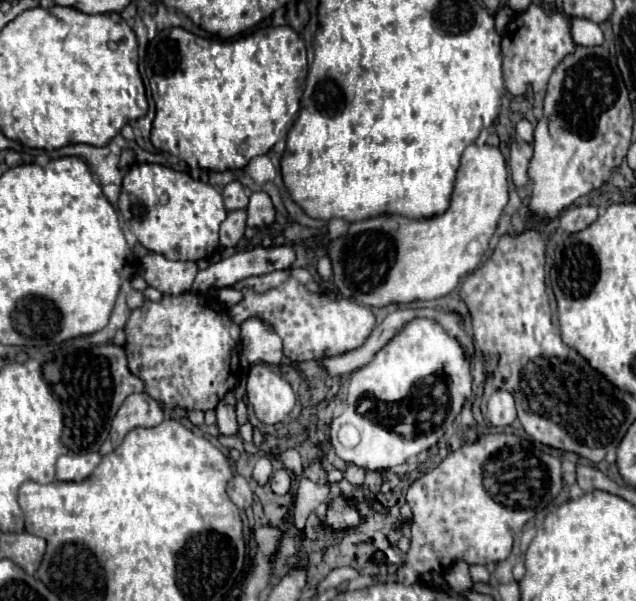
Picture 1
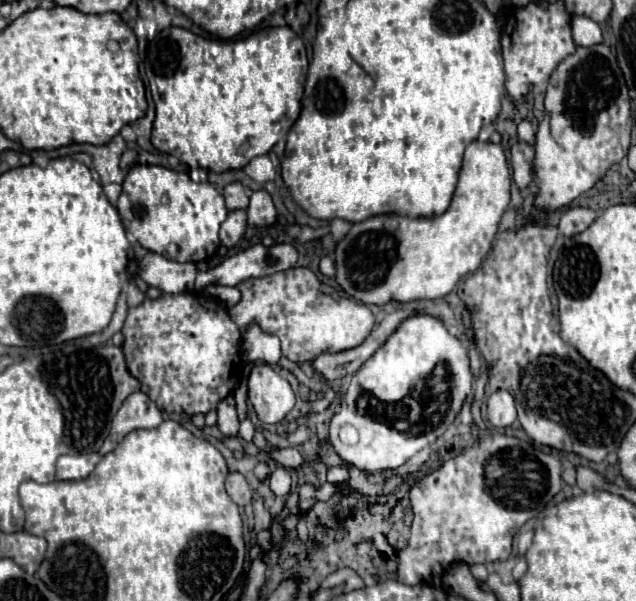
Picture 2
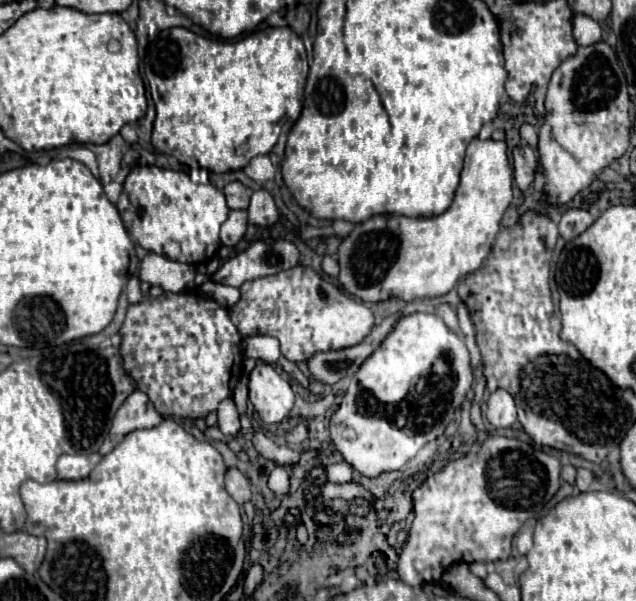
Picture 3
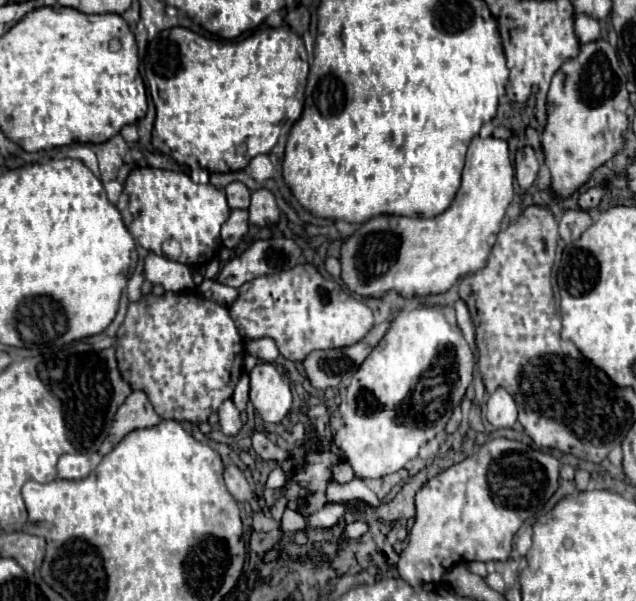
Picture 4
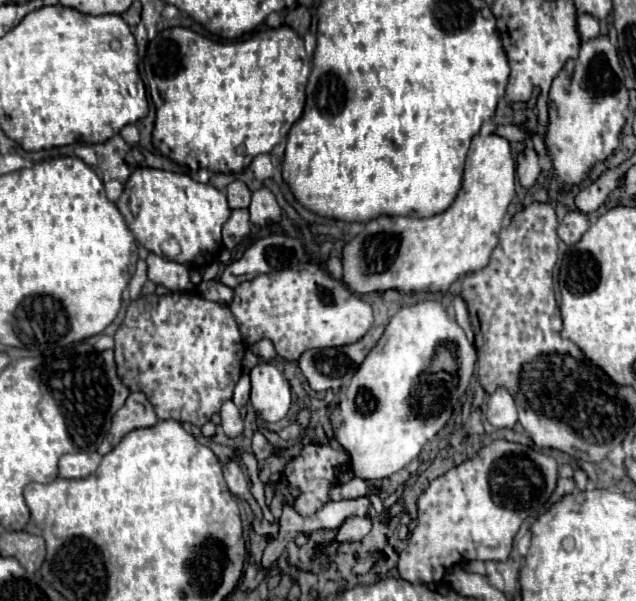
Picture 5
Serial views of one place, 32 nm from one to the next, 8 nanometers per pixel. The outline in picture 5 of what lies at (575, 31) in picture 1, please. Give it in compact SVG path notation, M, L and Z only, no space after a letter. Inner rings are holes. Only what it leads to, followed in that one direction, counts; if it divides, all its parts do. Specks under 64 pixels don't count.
M578 14L578 20L576 20L576 30L578 30L578 36L580 40L592 40L600 34L600 28L598 28L598 20L592 18L590 14Z

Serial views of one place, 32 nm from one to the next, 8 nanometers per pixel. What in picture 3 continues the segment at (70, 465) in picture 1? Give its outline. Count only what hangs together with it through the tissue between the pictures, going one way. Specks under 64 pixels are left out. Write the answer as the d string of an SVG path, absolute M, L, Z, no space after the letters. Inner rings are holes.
M64 454L58 458L56 470L60 480L82 480L86 478L94 466L100 462L100 454Z

